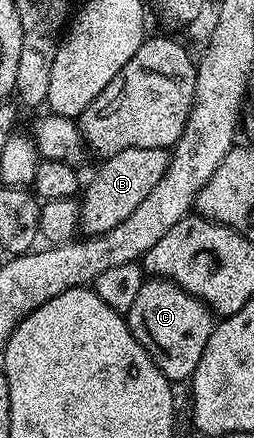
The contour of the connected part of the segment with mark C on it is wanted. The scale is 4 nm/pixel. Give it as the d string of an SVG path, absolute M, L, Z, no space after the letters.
M163 276L147 278L143 286L139 286L139 295L127 319L131 334L135 334L139 346L147 350L155 366L159 366L171 382L188 381L192 377L195 366L199 366L199 358L203 358L203 346L207 346L207 338L211 338L215 323L209 305Z

